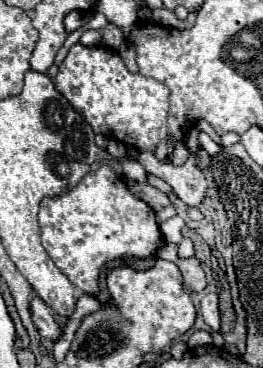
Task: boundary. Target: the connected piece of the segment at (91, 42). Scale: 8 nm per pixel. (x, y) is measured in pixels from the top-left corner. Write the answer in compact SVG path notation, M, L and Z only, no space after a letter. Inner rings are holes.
M89 29L89 31L85 31L85 33L81 35L79 43L85 45L85 47L97 47L97 45L101 45L101 33Z

